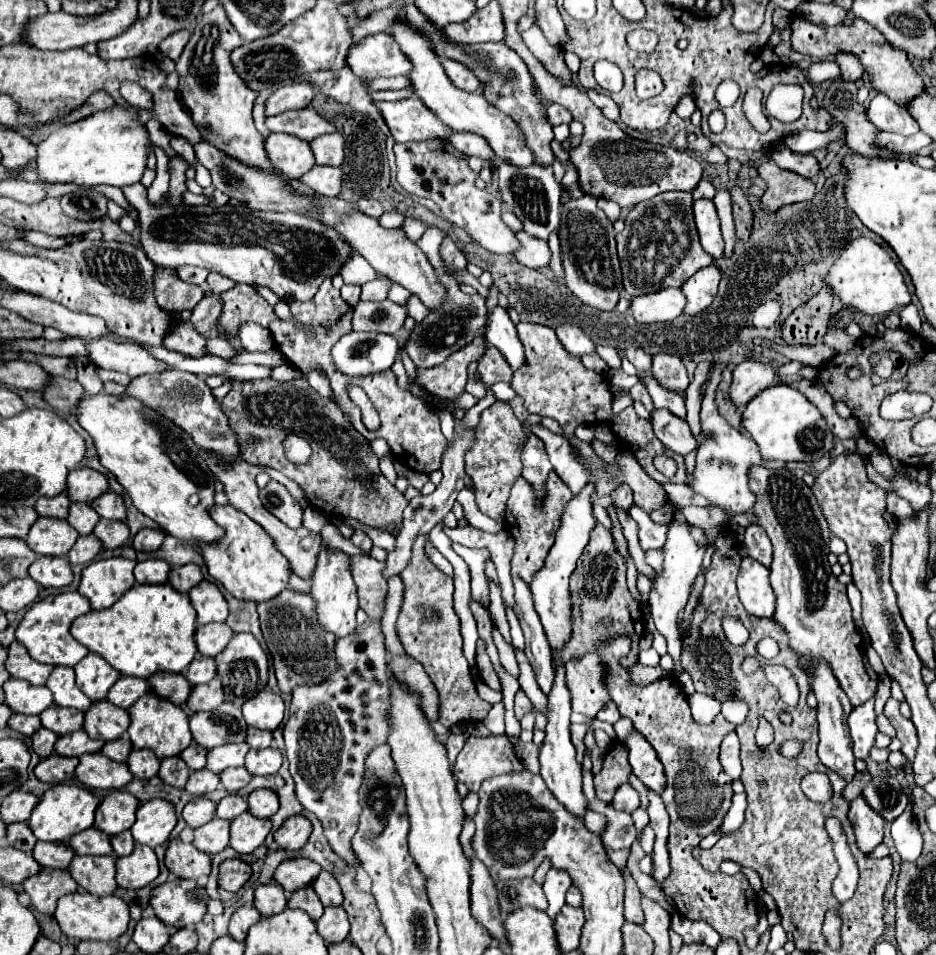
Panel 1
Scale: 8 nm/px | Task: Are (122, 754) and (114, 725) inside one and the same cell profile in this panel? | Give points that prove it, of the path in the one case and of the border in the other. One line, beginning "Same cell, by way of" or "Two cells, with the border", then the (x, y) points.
Two cells, with the border (105, 742), (114, 741), (114, 739), (119, 739), (120, 737), (122, 737), (123, 734), (126, 733)

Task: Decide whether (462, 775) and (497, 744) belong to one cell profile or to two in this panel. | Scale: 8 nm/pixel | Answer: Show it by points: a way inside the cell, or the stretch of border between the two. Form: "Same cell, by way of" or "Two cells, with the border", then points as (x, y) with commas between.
Same cell, by way of (481, 755)

